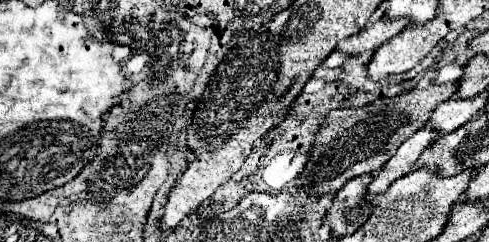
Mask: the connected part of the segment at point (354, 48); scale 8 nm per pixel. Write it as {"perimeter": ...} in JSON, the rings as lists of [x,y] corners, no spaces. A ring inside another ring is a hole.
{"perimeter":[[[383,16],[375,20],[371,26],[359,30],[355,36],[341,40],[337,44],[337,50],[347,52],[351,56],[361,56],[365,50],[379,48],[383,42],[387,42],[391,36],[401,32],[405,26],[407,26],[407,20],[387,20],[387,16]]]}

